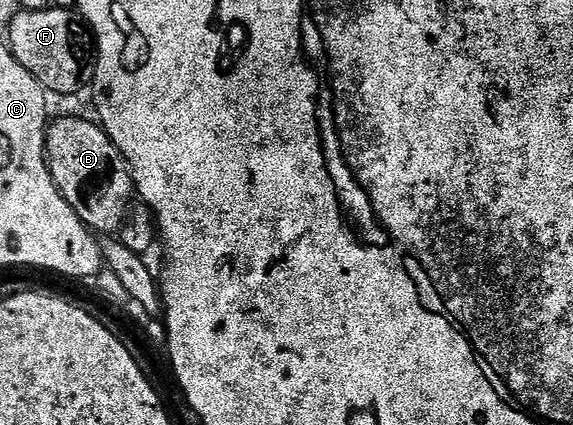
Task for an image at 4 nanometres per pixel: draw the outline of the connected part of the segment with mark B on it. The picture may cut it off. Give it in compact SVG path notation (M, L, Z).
M60 119L53 127L51 124L44 137L44 160L61 197L84 226L93 233L101 231L101 236L112 237L124 225L134 199L132 172L104 128L89 119Z

